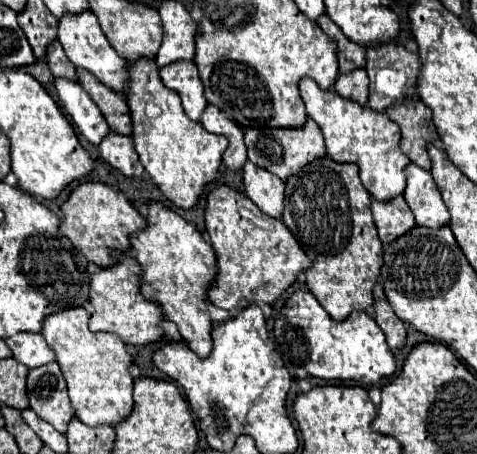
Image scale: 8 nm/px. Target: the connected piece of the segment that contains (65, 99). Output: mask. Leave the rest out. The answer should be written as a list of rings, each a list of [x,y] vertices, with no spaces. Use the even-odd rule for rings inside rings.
[[[56,79],[54,81],[58,99],[62,109],[66,111],[68,119],[72,121],[72,125],[94,145],[98,145],[102,141],[102,137],[108,133],[108,123],[102,117],[100,109],[96,107],[96,103],[90,99],[90,95],[76,83],[70,79]]]

